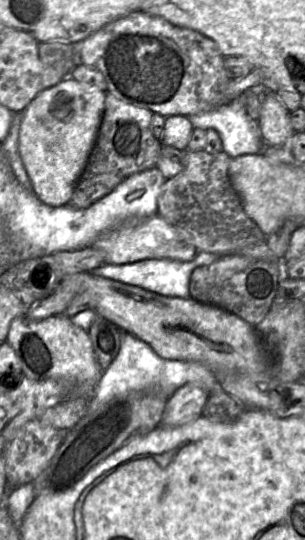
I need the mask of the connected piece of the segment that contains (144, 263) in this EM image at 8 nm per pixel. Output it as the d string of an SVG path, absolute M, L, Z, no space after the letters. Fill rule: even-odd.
M199 252L193 260L188 262L173 261L169 259L146 259L146 260L141 260L141 261L127 263L127 264L103 264L99 267L96 267L91 272L96 275L100 275L125 284L138 286L164 296L189 299L191 298L189 286L190 286L190 278L192 273L199 267L208 266L212 264L222 256L227 256L227 255L208 253L208 252Z

